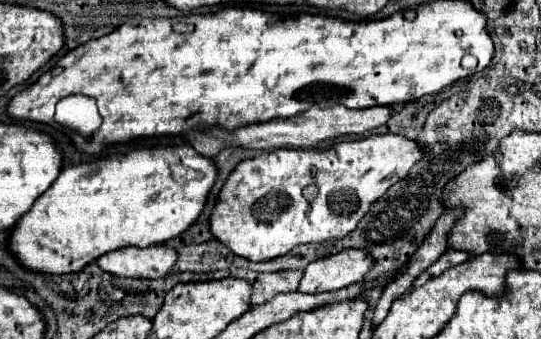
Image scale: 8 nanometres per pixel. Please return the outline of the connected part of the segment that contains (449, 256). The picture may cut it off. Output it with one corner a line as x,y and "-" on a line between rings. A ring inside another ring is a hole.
447,249
447,251
443,253
443,257
439,257
439,261
435,261
435,265
431,265
427,271
429,271
431,275
441,275
441,273
447,271
449,267
461,265
461,263
467,261
467,259
469,259
467,253
457,251
457,249

